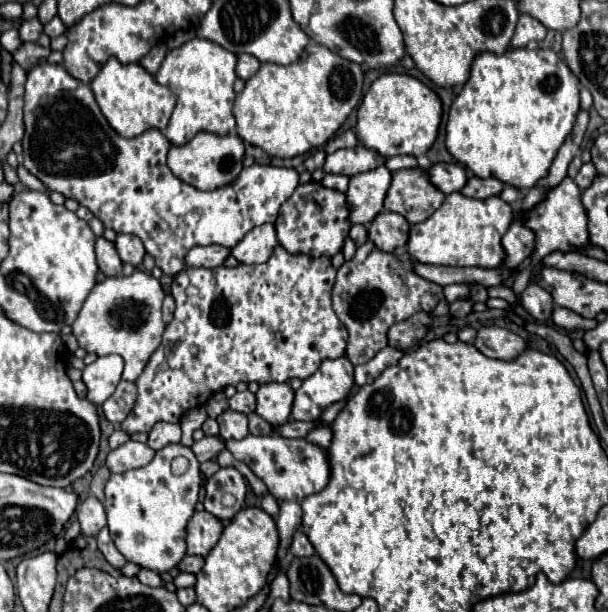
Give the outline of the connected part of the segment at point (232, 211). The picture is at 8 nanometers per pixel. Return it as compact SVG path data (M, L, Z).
M38 64L34 66L30 72L28 72L28 80L26 80L26 94L24 94L24 138L22 138L22 150L24 150L24 168L28 172L32 172L38 180L44 182L44 186L48 190L54 190L54 192L60 192L64 198L72 198L76 200L80 206L86 206L98 220L102 220L104 228L112 228L116 234L134 234L142 240L144 248L146 248L146 254L150 254L156 262L156 266L162 270L164 276L176 276L178 272L182 272L186 268L186 254L194 248L194 246L210 246L210 244L220 244L220 246L228 246L228 248L234 248L252 228L256 226L262 226L266 222L276 222L276 216L278 216L278 210L282 206L282 202L286 198L292 196L294 188L298 186L298 172L292 170L292 168L276 168L276 166L264 166L264 164L252 164L250 168L244 168L242 174L238 176L238 180L234 180L234 184L230 186L224 186L224 188L218 188L214 192L200 192L196 190L194 186L190 184L184 184L182 180L178 180L172 172L170 172L170 180L168 180L168 166L166 166L166 154L168 154L168 148L170 148L170 142L164 138L164 134L160 130L148 130L140 136L134 136L134 138L122 138L116 130L110 128L110 124L106 122L104 114L100 112L96 100L94 100L94 94L90 90L88 84L82 84L80 80L76 80L62 64Z

